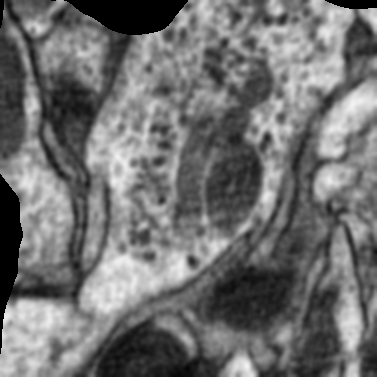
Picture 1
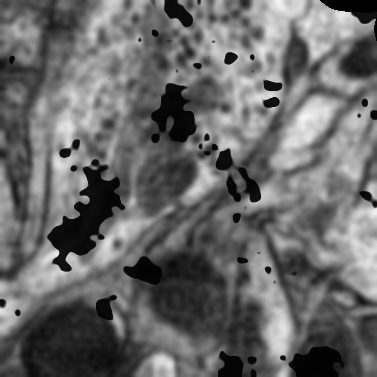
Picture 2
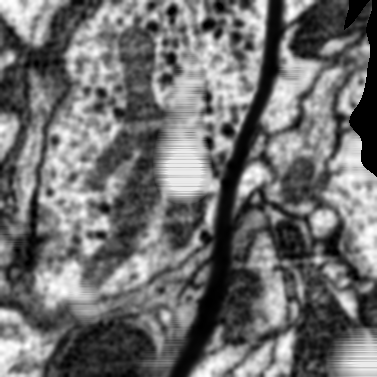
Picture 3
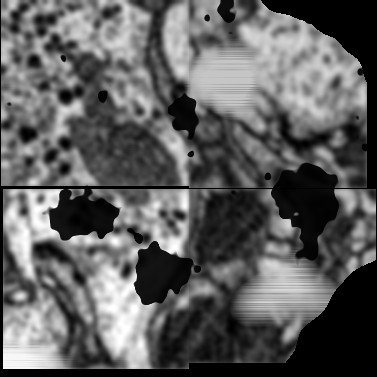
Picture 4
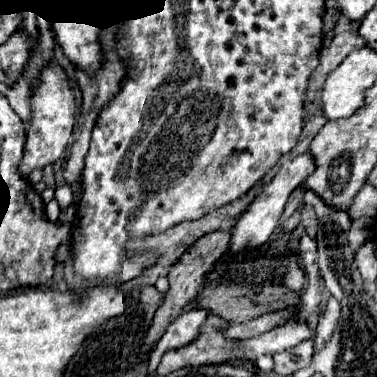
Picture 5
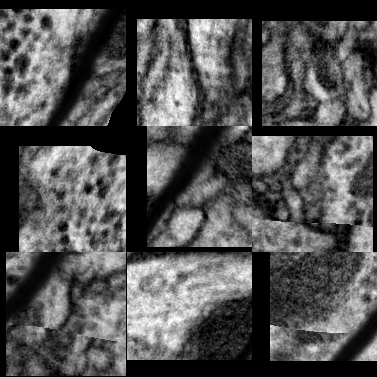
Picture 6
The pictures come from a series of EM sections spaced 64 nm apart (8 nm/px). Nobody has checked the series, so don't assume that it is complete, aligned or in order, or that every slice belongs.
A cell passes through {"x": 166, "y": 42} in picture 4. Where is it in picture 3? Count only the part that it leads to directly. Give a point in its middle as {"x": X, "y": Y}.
{"x": 281, "y": 104}

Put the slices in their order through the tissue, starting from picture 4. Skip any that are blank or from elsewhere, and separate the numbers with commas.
4, 1, 2, 3, 5, 6

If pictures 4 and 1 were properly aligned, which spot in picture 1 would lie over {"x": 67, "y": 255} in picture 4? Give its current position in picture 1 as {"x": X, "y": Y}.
{"x": 109, "y": 208}

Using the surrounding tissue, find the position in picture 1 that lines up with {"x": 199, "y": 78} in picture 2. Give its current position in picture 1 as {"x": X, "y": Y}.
{"x": 253, "y": 78}

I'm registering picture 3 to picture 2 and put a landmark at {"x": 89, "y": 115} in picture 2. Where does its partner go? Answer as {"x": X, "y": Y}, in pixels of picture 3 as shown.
{"x": 78, "y": 152}

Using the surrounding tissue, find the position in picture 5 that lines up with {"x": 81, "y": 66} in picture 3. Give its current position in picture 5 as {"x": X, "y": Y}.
{"x": 125, "y": 52}

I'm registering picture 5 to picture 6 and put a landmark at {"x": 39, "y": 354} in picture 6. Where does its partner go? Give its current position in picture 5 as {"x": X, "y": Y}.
{"x": 317, "y": 209}

